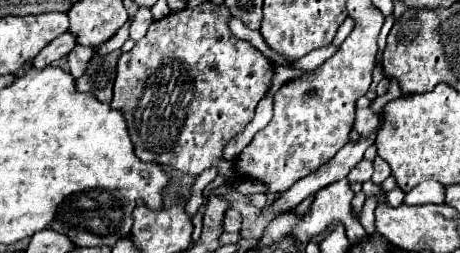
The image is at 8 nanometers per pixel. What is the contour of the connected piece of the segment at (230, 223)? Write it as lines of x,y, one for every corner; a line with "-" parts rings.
228,209
226,217
224,217
224,231
240,231
240,223
242,223
242,215
236,209

